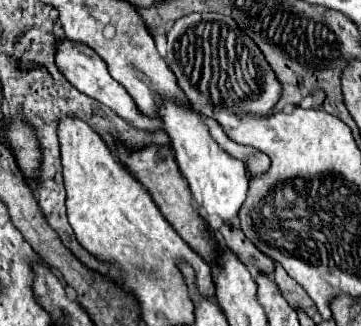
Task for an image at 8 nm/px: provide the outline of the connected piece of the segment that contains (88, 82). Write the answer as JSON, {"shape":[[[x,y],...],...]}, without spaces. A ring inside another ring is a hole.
{"shape":[[[61,41],[57,47],[57,67],[61,69],[61,73],[73,83],[73,87],[77,87],[81,93],[97,99],[99,103],[107,105],[109,109],[113,109],[121,119],[125,119],[127,123],[131,123],[137,129],[145,129],[145,131],[157,131],[163,129],[161,119],[155,117],[147,117],[143,115],[137,105],[133,103],[131,95],[109,75],[109,69],[105,67],[105,61],[87,45],[83,43],[73,43],[73,41]]]}

